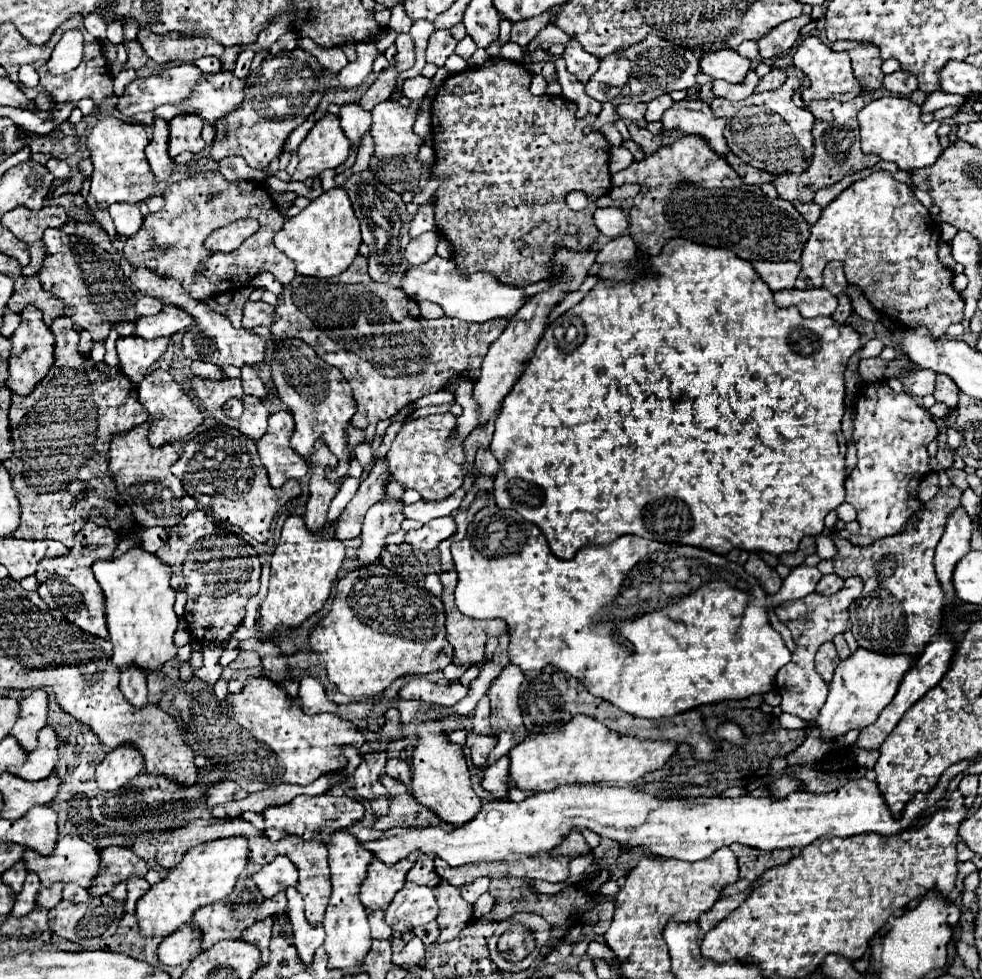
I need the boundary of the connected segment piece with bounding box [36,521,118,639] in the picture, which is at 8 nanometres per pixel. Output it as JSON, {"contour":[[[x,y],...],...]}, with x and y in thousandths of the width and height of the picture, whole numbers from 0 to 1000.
{"contour":[[[88,532],[86,538],[75,546],[75,559],[65,569],[45,571],[39,577],[39,608],[47,614],[47,618],[59,622],[71,636],[94,647],[98,651],[110,651],[110,642],[106,638],[106,604],[94,585],[94,575],[100,571],[114,569],[120,557],[120,546],[112,538],[102,538],[96,532]]]}

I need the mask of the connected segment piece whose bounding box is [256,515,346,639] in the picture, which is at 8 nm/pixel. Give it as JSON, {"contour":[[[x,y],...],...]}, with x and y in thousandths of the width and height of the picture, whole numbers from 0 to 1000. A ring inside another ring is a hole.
{"contour":[[[293,526],[285,555],[277,567],[275,600],[273,608],[265,620],[265,653],[275,653],[283,647],[285,638],[303,640],[312,630],[326,624],[336,608],[336,600],[342,585],[352,569],[350,553],[342,551],[340,540],[326,540],[318,544],[305,526]]]}

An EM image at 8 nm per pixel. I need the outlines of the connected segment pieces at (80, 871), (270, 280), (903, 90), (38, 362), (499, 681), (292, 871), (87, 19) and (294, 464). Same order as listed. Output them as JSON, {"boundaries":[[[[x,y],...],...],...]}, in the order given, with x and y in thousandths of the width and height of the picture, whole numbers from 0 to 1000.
{"boundaries":[[[[61,855],[55,871],[41,873],[29,867],[24,871],[26,888],[39,892],[41,902],[51,906],[57,900],[71,902],[77,900],[90,908],[98,898],[98,888],[102,888],[102,869],[81,855]]],[[[267,279],[256,287],[256,292],[268,293],[273,297],[284,301],[287,298],[287,290],[275,279]]],[[[912,73],[912,75],[906,75],[906,77],[900,79],[900,89],[902,89],[906,95],[927,99],[929,93],[935,91],[935,83],[933,83],[933,79],[931,79],[929,75]]],[[[26,312],[20,320],[22,330],[10,344],[12,348],[12,365],[8,367],[8,395],[20,403],[29,403],[35,393],[49,381],[51,373],[55,371],[55,342],[47,334],[43,320],[35,312]]],[[[515,679],[509,689],[499,698],[497,712],[499,712],[499,741],[503,753],[507,755],[501,771],[497,771],[497,781],[505,779],[513,773],[521,763],[536,755],[536,743],[532,739],[532,728],[527,722],[527,704],[534,696],[532,683],[525,679]]],[[[281,875],[277,882],[259,892],[257,898],[269,916],[279,916],[293,906],[301,906],[301,884],[297,884],[293,875]]],[[[86,15],[86,28],[96,40],[100,42],[108,40],[108,26],[106,21],[102,21],[102,15]]],[[[295,420],[275,424],[273,440],[261,450],[267,475],[273,481],[275,495],[285,497],[291,489],[305,489],[314,483],[312,471],[299,463],[295,446],[299,442],[299,428]]]]}

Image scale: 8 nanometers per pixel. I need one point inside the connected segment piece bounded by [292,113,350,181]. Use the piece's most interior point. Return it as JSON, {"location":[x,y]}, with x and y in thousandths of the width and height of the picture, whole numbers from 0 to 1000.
{"location":[331,150]}

